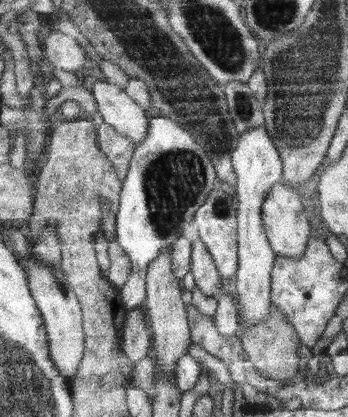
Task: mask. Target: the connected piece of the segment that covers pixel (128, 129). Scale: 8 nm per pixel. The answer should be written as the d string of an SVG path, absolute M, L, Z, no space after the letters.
M97 81L90 90L103 120L114 125L131 139L135 148L139 148L150 127L151 118L147 117L145 109L126 90L108 81Z

